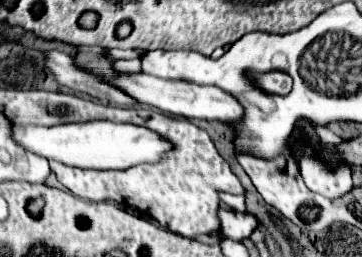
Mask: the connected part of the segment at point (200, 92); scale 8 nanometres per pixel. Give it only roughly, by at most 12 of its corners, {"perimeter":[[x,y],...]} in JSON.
{"perimeter":[[77,53],[141,105],[163,113],[233,123],[241,103],[215,85],[119,75],[109,57]]}

